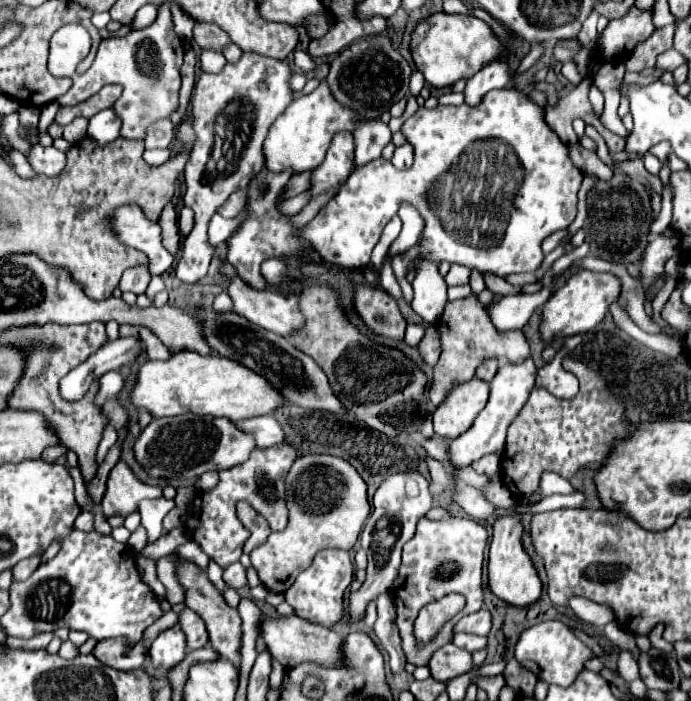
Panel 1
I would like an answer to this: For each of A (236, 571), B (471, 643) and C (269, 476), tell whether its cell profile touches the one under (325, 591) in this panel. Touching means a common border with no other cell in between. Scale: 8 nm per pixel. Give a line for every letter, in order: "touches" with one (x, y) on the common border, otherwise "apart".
A: apart
B: apart
C: apart

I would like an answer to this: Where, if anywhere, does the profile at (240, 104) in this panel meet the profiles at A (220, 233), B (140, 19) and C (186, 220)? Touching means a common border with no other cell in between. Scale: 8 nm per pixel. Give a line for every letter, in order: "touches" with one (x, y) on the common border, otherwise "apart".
A: touches (207, 231)
B: apart
C: touches (193, 218)

